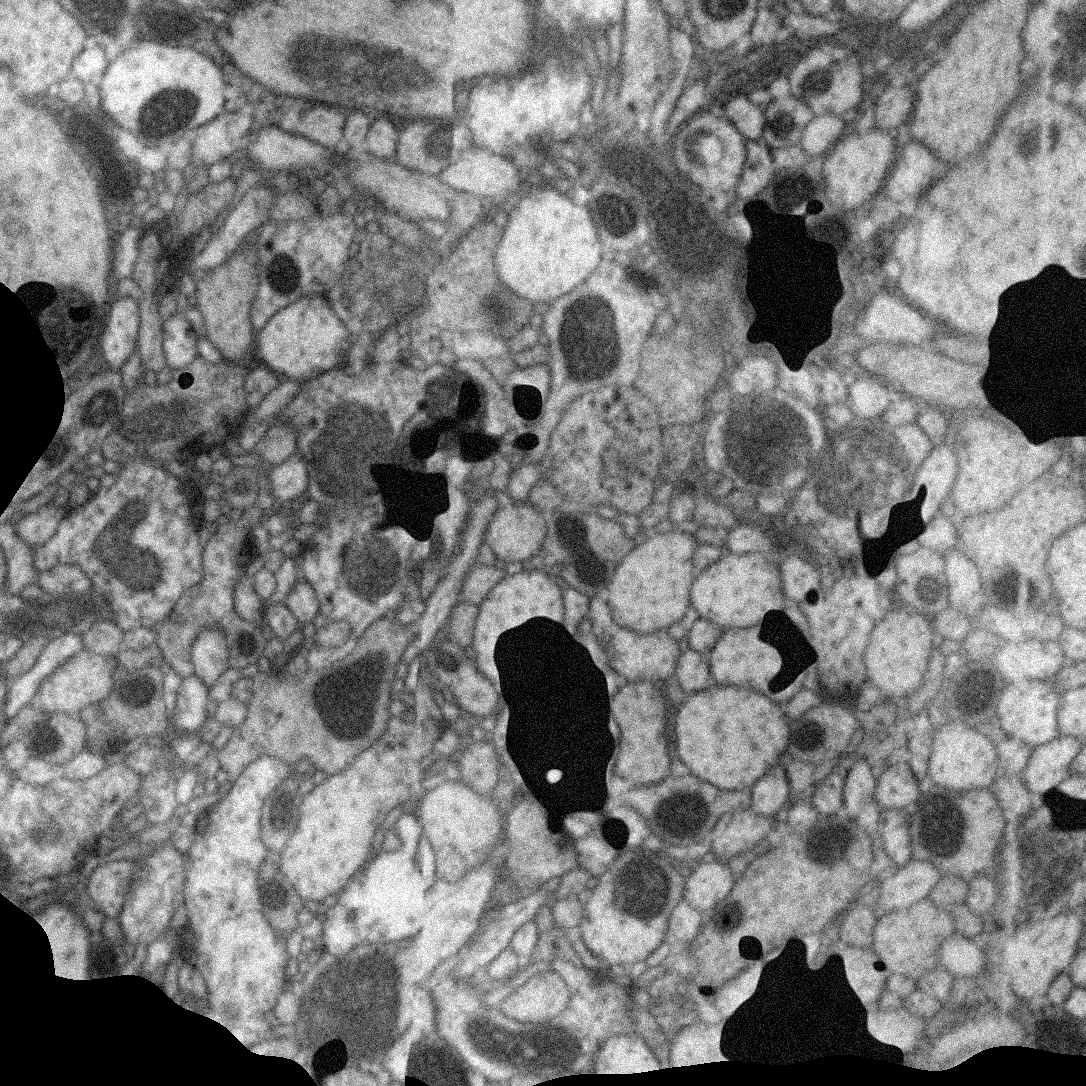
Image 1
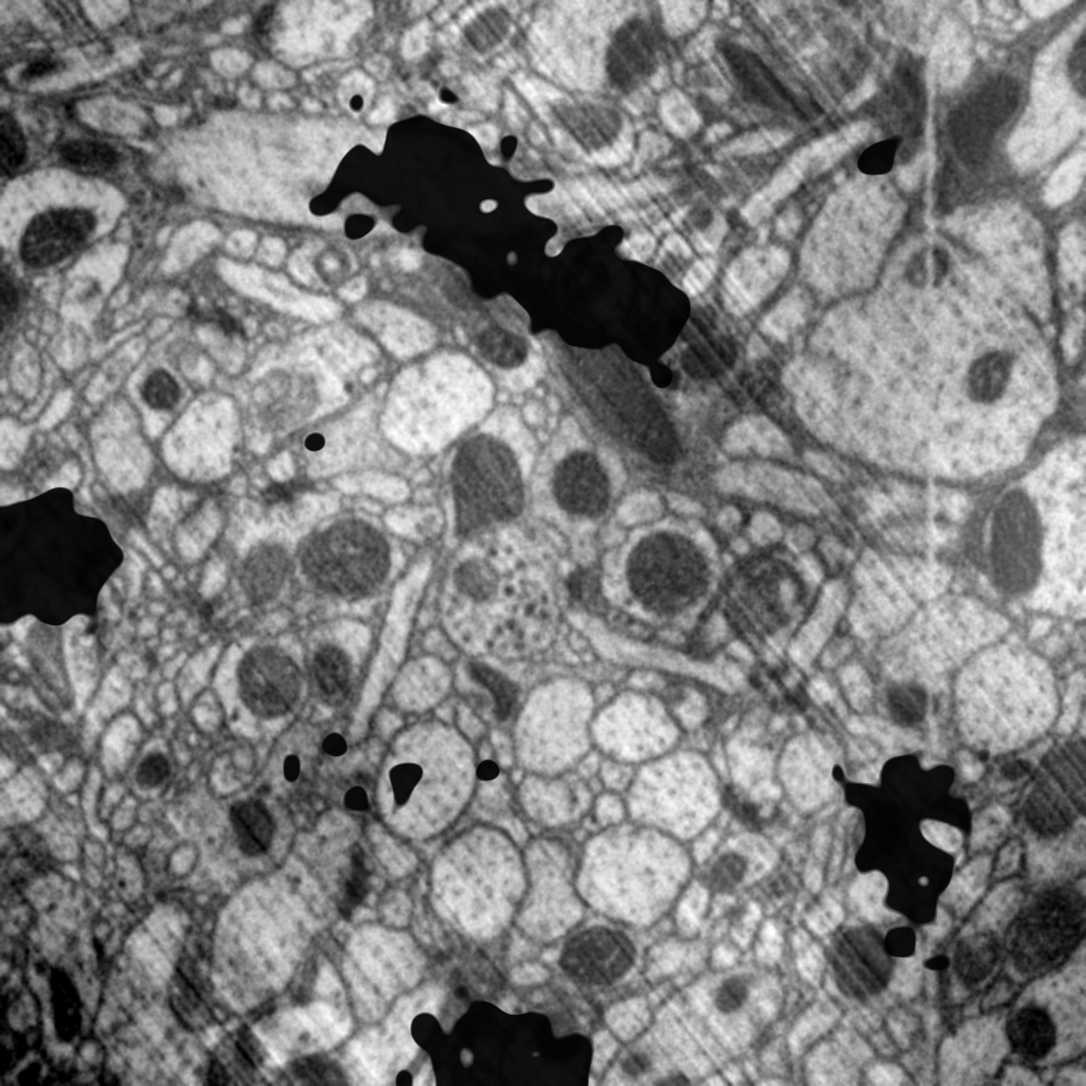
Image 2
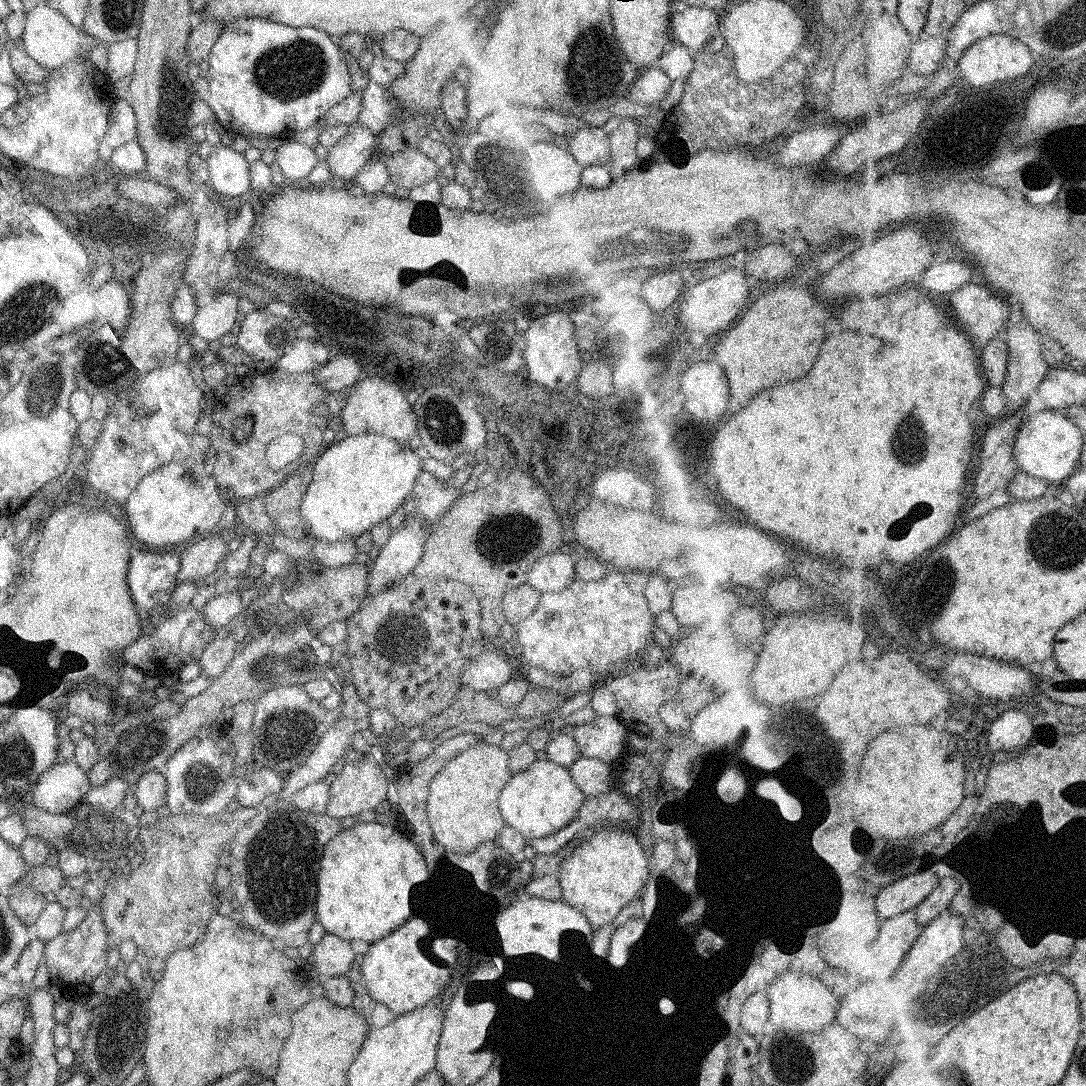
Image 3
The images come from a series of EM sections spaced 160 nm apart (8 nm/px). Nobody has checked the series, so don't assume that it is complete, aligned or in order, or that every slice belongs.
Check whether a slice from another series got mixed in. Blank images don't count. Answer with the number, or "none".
none

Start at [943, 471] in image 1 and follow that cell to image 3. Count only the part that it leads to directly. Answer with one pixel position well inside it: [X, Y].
[722, 721]

